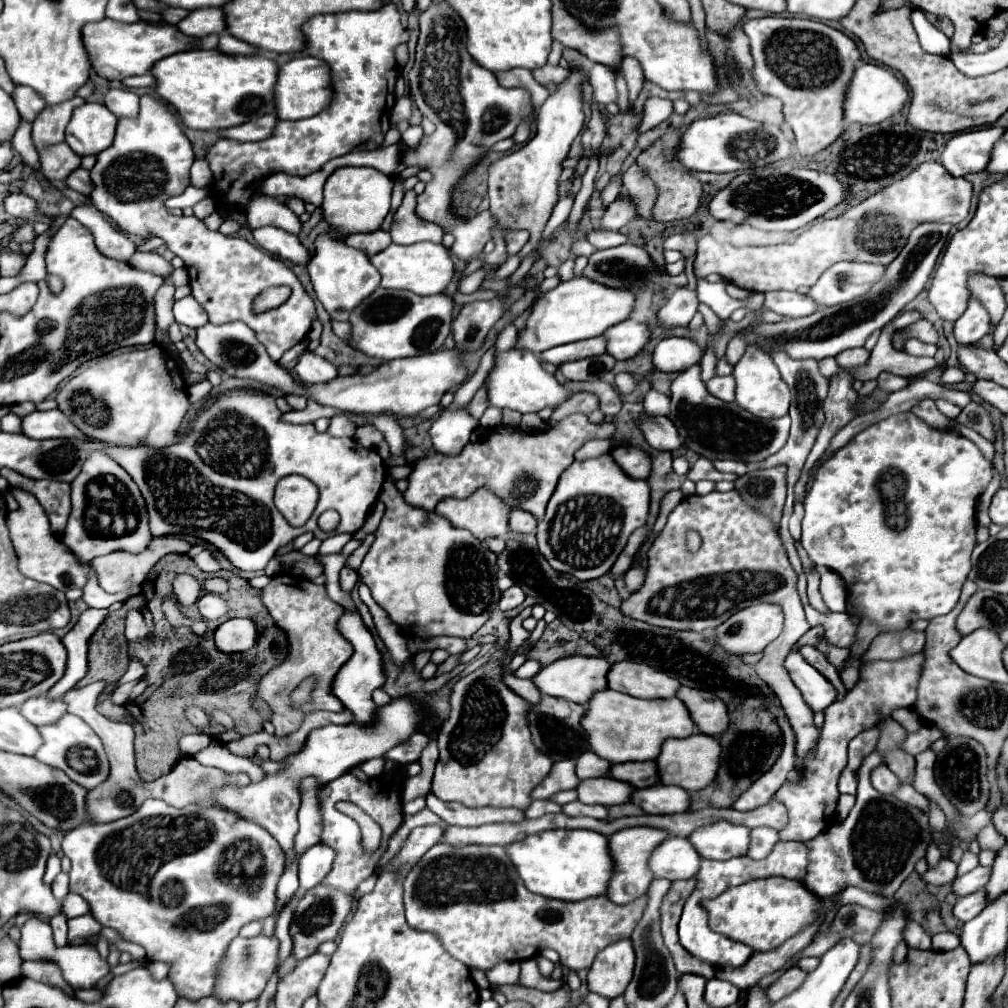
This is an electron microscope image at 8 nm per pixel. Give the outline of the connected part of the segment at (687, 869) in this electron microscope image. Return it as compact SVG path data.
M668 837L652 851L648 869L652 869L654 879L690 879L700 869L700 855L692 849L688 839Z

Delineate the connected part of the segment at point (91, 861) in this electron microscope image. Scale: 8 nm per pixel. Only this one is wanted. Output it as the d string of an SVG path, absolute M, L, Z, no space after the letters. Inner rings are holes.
M160 799L144 801L136 813L124 819L104 825L84 823L68 831L62 841L62 851L72 863L68 873L70 891L88 901L90 911L100 925L112 927L122 935L122 939L142 945L146 949L146 959L166 961L170 965L168 979L172 985L176 985L178 997L188 997L190 1001L200 1001L212 995L216 963L222 959L224 949L228 947L230 939L238 935L240 927L248 921L274 913L276 883L284 869L284 851L280 849L280 843L256 823L240 819L228 809L212 805L186 805L176 809ZM260 853L264 853L264 881L258 881L258 871L262 867Z

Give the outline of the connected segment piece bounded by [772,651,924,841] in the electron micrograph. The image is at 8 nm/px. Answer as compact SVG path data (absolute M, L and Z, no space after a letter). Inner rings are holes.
M914 653L898 661L872 661L860 667L860 679L854 689L842 699L834 701L824 711L824 725L814 749L800 761L800 769L788 775L786 783L776 791L772 799L784 803L788 809L788 823L778 831L780 841L810 841L820 831L828 829L834 821L838 801L838 775L846 765L846 747L856 733L876 725L880 715L890 715L894 707L912 707L916 701L916 685L920 681L920 669L924 665L924 653Z

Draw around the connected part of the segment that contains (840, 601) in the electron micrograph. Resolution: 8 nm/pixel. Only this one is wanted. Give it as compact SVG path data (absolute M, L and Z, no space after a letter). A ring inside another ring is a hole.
M816 567L820 573L820 593L830 611L844 613L846 611L846 593L844 593L844 583L838 573L826 569L826 567Z

